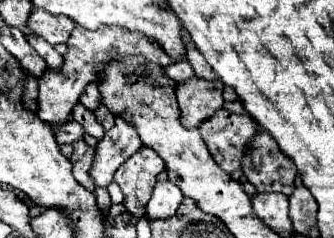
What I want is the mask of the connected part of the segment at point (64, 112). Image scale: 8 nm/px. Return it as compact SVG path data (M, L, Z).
M80 25L74 29L74 33L68 39L68 53L64 55L64 63L62 69L46 69L40 77L38 77L38 89L40 89L40 97L38 97L38 117L42 117L42 121L46 123L64 123L70 113L72 107L78 103L84 87L94 81L102 81L102 73L106 69L106 65L110 61L116 61L118 57L126 57L126 55L142 55L148 61L156 61L156 65L168 67L172 63L184 61L184 57L180 59L172 59L164 53L164 49L160 45L154 45L154 41L150 41L148 37L144 37L142 33L134 33L122 27L100 27L96 31L88 31L82 29Z

